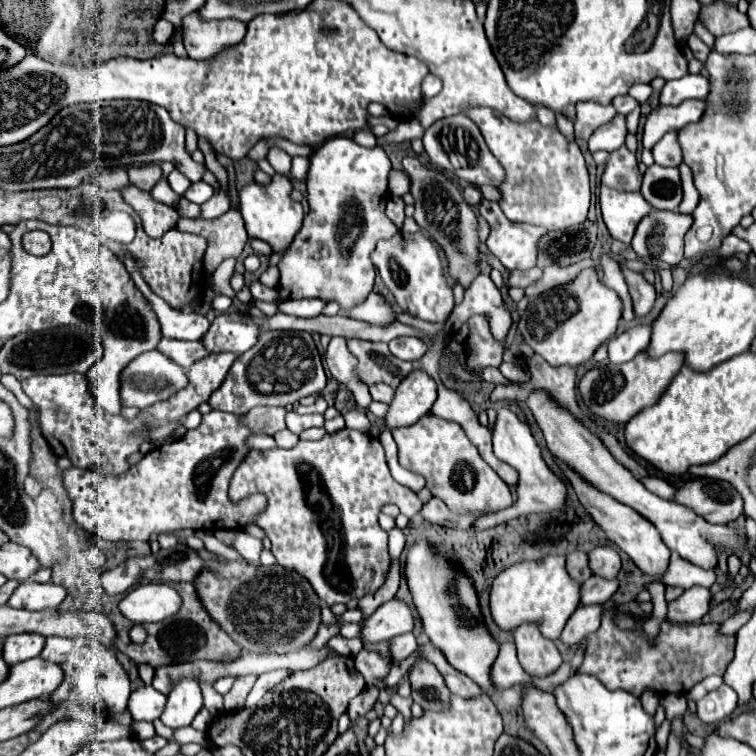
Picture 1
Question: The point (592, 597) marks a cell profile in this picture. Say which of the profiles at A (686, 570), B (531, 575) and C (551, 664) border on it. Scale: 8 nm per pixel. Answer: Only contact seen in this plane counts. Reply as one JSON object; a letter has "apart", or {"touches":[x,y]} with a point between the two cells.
{"A":"apart","B":{"touches":[579,593]},"C":"apart"}

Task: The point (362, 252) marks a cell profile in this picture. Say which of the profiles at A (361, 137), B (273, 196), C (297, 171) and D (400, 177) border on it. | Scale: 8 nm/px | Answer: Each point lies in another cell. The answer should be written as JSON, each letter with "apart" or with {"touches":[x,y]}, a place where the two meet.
{"A":{"touches":[363,145]},"B":{"touches":[296,234]},"C":{"touches":[308,170]},"D":{"touches":[387,181]}}

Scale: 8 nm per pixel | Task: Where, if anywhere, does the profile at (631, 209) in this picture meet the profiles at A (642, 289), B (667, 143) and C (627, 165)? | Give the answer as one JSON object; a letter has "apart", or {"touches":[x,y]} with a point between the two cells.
{"A":"apart","B":"apart","C":{"touches":[619,190]}}

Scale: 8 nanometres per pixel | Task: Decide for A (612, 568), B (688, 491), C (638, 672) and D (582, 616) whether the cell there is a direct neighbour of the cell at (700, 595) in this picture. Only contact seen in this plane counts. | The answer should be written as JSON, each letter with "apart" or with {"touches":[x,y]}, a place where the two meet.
{"A":"apart","B":"apart","C":{"touches":[681,623]},"D":"apart"}

